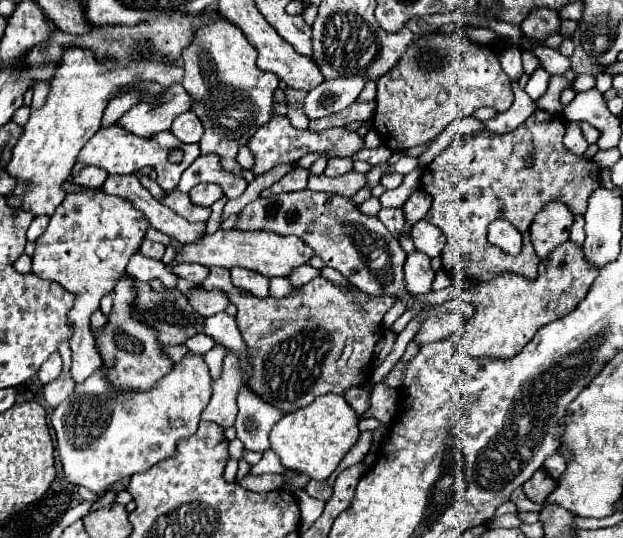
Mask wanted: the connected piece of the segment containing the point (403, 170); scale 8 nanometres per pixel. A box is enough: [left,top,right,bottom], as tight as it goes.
[382,156,420,177]

